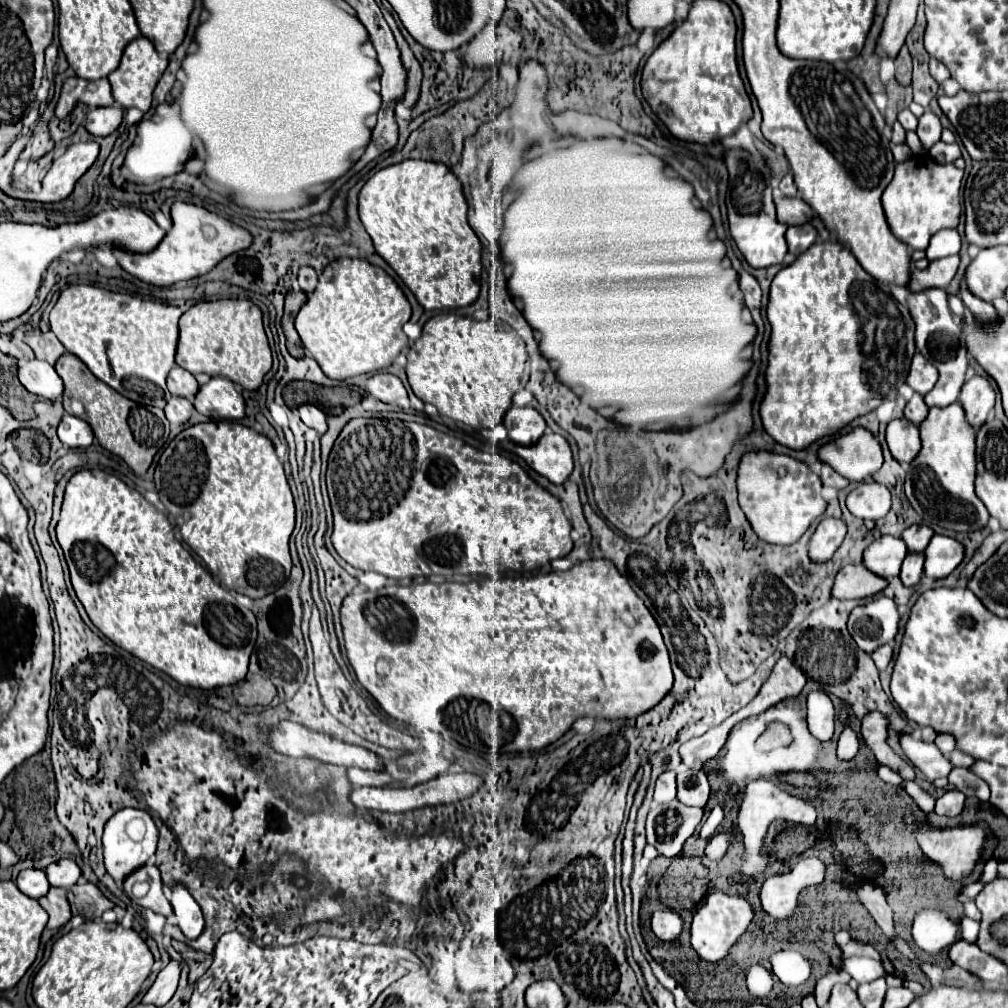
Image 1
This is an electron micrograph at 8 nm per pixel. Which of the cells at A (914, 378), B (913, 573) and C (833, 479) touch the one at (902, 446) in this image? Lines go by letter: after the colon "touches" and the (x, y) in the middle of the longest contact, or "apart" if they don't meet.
A: apart
B: apart
C: apart

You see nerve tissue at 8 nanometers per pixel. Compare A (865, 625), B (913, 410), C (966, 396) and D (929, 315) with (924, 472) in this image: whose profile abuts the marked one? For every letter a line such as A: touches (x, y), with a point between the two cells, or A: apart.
A: apart
B: touches (925, 417)
C: touches (965, 415)
D: touches (944, 406)

